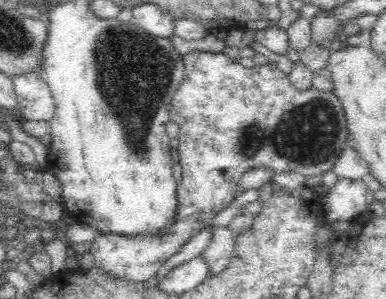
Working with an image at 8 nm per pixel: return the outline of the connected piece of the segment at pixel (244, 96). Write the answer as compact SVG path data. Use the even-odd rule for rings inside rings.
M198 49L186 53L183 55L183 61L185 62L185 79L184 82L180 83L180 89L176 91L171 99L169 107L169 119L177 123L179 127L178 140L178 155L179 163L183 171L183 177L178 182L178 206L179 206L179 219L176 220L176 225L172 225L166 235L162 237L144 237L143 239L132 239L131 237L123 237L116 233L97 233L94 241L89 244L89 251L92 253L92 259L94 259L93 267L97 267L100 271L103 271L109 279L113 281L127 281L128 283L144 283L147 279L152 279L164 262L167 262L179 249L188 241L191 235L194 235L198 230L201 230L202 226L208 225L210 219L220 214L230 205L232 202L232 194L236 189L239 177L252 166L264 166L266 168L272 168L276 170L276 173L282 173L284 171L293 171L295 175L314 175L315 173L324 173L328 170L332 170L334 162L336 161L338 152L346 146L346 141L350 136L347 128L347 119L343 110L342 102L336 97L334 93L322 93L316 91L313 87L306 89L306 91L298 91L290 83L288 76L284 76L278 68L275 66L253 66L251 68L244 67L240 63L234 63L229 56L222 52L210 52L200 51Z

